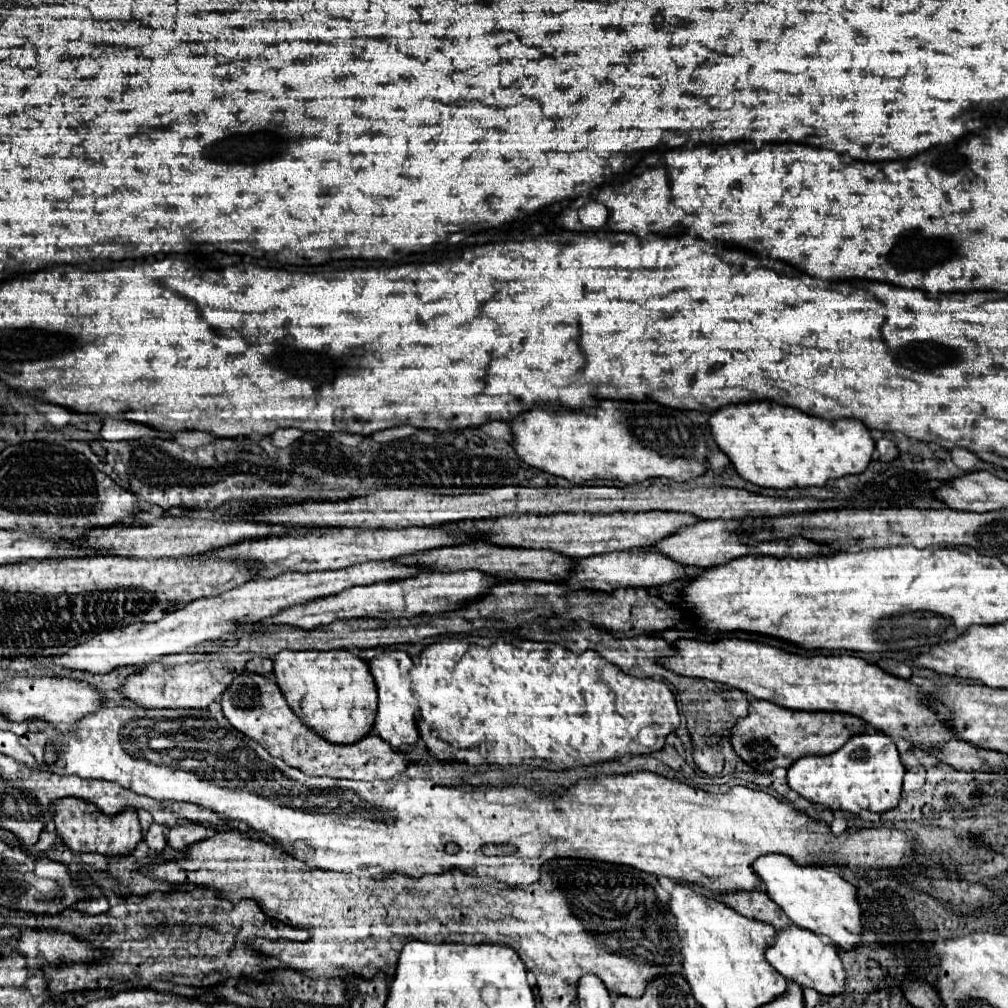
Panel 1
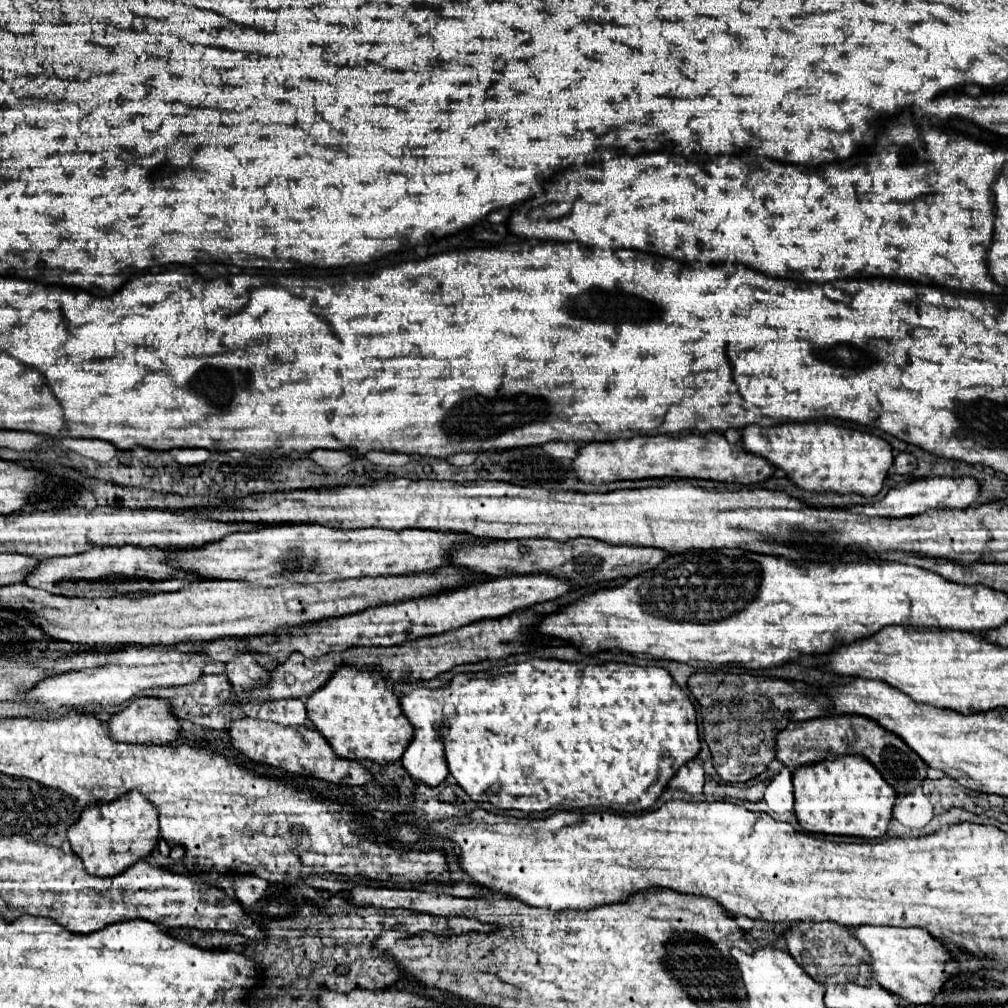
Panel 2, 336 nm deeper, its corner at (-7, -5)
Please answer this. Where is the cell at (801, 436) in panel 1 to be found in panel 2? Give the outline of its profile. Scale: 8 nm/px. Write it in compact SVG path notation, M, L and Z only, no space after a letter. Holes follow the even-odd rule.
M827 421L785 422L769 428L751 425L743 429L743 445L749 453L761 455L777 469L783 469L795 485L807 491L875 497L893 465L893 449L885 439Z

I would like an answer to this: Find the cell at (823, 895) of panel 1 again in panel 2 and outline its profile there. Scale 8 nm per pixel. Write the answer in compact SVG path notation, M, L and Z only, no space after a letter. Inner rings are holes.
M851 927L849 929L871 953L871 971L875 981L887 991L903 997L911 1005L931 1005L953 971L945 967L953 961L951 951L925 929L901 927Z

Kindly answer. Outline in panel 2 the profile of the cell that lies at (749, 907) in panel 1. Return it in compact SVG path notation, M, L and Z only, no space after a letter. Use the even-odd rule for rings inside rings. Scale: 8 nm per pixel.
M803 921L785 933L785 941L787 941L791 957L817 983L823 983L823 985L855 983L863 987L869 987L875 983L871 969L869 969L869 963L871 963L869 951L843 925L837 925L831 921L825 921L825 923Z

